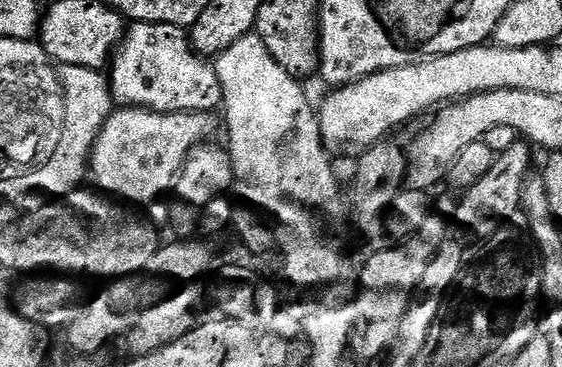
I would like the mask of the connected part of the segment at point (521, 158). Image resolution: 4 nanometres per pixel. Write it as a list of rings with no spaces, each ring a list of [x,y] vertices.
[[[519,141],[513,143],[508,149],[504,149],[495,158],[492,169],[476,185],[465,188],[462,204],[454,211],[454,219],[462,231],[475,231],[481,237],[489,237],[493,231],[498,230],[503,221],[510,221],[519,214],[522,206],[522,190],[526,184],[530,171],[529,142]]]

